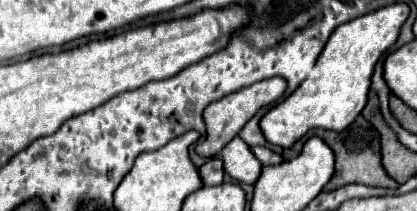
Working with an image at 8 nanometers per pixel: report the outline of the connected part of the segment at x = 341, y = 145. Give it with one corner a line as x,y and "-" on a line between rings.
358,116
344,132
328,132
328,130
312,130
308,136
318,136
322,138
334,152
336,158
336,172
332,180
324,186
324,190
334,190
350,182
366,184
366,186
382,186
382,188
398,188
398,184
384,172
382,162
380,162
380,136
378,132
370,126
368,120

